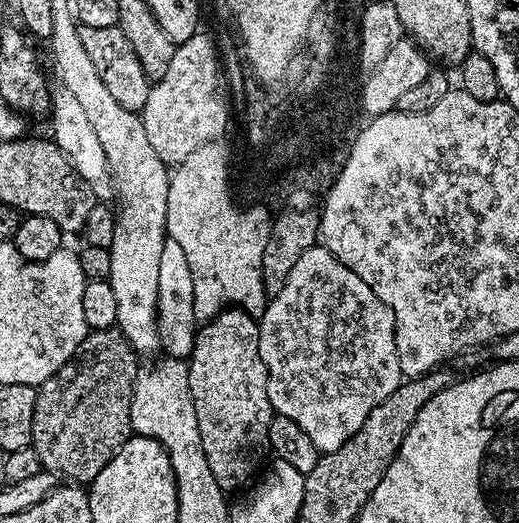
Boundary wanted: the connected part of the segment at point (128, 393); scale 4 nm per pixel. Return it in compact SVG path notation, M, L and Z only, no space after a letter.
M120 329L93 330L84 337L79 350L75 350L72 358L66 360L66 364L62 364L62 368L58 368L58 372L54 372L54 376L50 376L50 380L46 380L39 386L36 392L36 411L34 412L34 424L32 425L31 446L38 452L38 460L45 471L57 476L65 474L68 477L65 479L71 480L76 484L90 484L94 480L94 476L98 476L98 472L102 472L102 468L106 468L106 464L110 464L110 460L116 455L118 448L122 448L122 444L126 444L126 440L133 437L134 434L130 424L130 400L132 399L132 389L134 388L137 369L138 355Z

